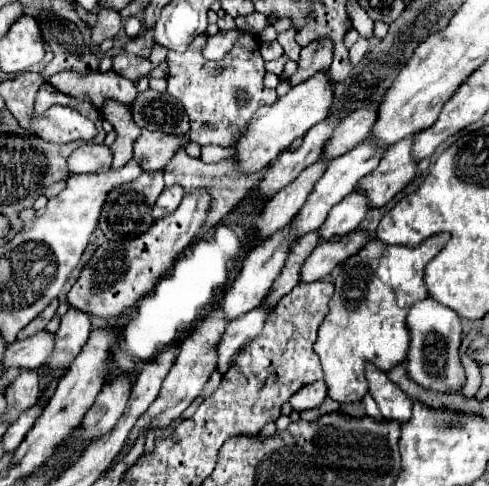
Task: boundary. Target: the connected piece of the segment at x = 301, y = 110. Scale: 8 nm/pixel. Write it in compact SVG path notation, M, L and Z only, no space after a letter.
M318 72L318 76L312 76L304 80L302 84L292 86L292 90L278 98L270 108L264 106L260 112L254 114L254 118L248 124L248 130L244 136L234 144L238 148L238 164L244 172L258 172L270 162L278 158L278 154L292 146L298 138L302 138L316 122L324 120L330 114L332 102L334 102L334 80L330 80L330 72Z

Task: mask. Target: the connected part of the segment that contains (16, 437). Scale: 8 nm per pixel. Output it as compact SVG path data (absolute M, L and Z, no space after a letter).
M36 404L36 406L32 406L28 412L24 412L24 414L8 428L8 432L4 434L4 450L6 450L6 452L14 452L14 450L20 446L20 442L24 440L24 436L28 434L28 430L34 426L34 422L36 422L36 418L40 416L40 412L42 412L42 408Z

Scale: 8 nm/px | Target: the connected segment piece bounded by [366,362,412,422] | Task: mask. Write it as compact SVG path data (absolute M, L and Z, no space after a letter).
M366 362L366 380L368 380L368 392L376 400L386 420L396 420L396 422L410 420L412 416L410 398L372 362Z

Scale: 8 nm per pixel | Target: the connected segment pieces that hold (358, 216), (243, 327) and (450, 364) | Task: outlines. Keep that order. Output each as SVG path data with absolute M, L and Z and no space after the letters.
M362 190L350 192L342 202L338 202L332 208L326 222L318 228L320 238L330 240L336 234L342 236L346 232L352 232L366 218L368 210L370 210L370 202L366 200L366 194Z
M262 304L228 324L222 340L218 342L218 372L220 374L226 374L232 362L236 360L238 352L262 332L266 318L270 316L270 310L272 308L266 308Z
M424 298L410 308L408 314L408 328L412 334L410 350L408 350L408 376L426 390L444 392L462 386L464 382L464 368L460 362L460 342L462 342L462 324L460 316L452 308L444 308L444 304L436 302L434 298Z

